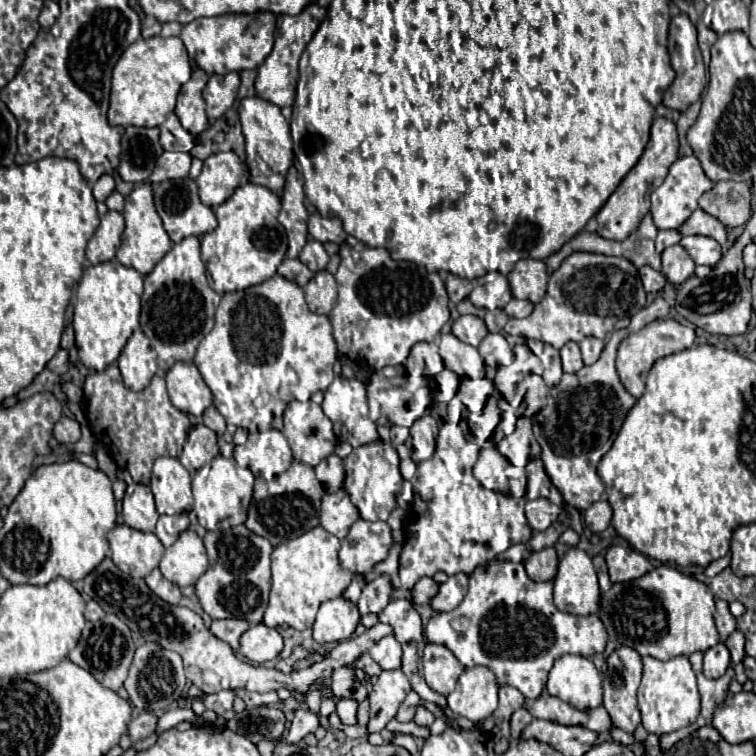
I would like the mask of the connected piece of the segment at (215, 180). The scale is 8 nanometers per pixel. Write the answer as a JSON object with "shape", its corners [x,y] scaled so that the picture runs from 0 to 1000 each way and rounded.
{"shape":[[[287,201],[269,214],[269,225],[261,235],[263,262],[269,270],[284,275],[298,267],[321,233],[321,214],[311,201]]]}

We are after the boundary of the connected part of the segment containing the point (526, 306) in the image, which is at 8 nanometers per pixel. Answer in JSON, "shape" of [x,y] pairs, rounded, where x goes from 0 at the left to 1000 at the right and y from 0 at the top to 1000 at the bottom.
{"shape":[[[676,394],[676,399],[668,405],[668,413],[673,421],[697,421],[702,410],[705,410],[705,399],[687,397],[687,394]]]}

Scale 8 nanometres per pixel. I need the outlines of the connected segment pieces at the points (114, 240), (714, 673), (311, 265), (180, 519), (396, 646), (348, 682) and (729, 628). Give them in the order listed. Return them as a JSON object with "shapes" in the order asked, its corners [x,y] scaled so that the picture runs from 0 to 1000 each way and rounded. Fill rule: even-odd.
{"shapes":[[[[144,278],[139,286],[134,286],[134,296],[115,323],[115,344],[120,349],[149,344],[160,323],[163,304],[165,304],[165,294],[157,280]]],[[[948,852],[943,857],[938,857],[933,862],[933,873],[930,873],[930,892],[935,897],[951,897],[959,892],[959,886],[967,878],[967,868],[964,860],[959,857],[959,852]]],[[[409,317],[409,320],[403,323],[403,328],[398,331],[398,336],[396,336],[396,344],[398,344],[411,360],[422,360],[422,357],[427,357],[427,354],[433,352],[435,339],[433,339],[433,333],[430,333],[430,328],[427,328],[425,320]]],[[[231,680],[231,683],[210,683],[205,709],[216,717],[216,722],[226,722],[242,701],[250,698],[250,683],[247,680]]],[[[520,841],[504,844],[491,860],[491,870],[507,884],[507,886],[522,886],[530,884],[530,852]]],[[[446,884],[440,889],[438,913],[440,913],[443,923],[462,923],[462,926],[470,926],[472,931],[478,931],[488,921],[483,905],[472,899],[470,886],[464,886],[464,884]]],[[[948,794],[948,810],[946,810],[946,823],[954,847],[959,847],[970,833],[972,833],[972,817],[964,810],[964,799],[959,794]]]]}

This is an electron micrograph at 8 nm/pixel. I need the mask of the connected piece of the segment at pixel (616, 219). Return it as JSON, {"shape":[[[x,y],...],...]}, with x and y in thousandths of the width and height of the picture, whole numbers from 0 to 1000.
{"shape":[[[869,153],[864,159],[864,167],[861,167],[861,185],[858,185],[848,212],[840,217],[840,222],[835,222],[835,228],[824,235],[819,249],[808,257],[803,270],[790,283],[790,294],[792,294],[790,307],[795,312],[808,315],[808,317],[824,317],[845,299],[848,288],[858,280],[858,272],[861,272],[858,270],[858,257],[861,257],[861,251],[869,249],[877,241],[877,235],[882,233],[888,217],[898,209],[896,204],[898,204],[898,183],[896,183],[893,161],[888,161],[880,153]]]}

